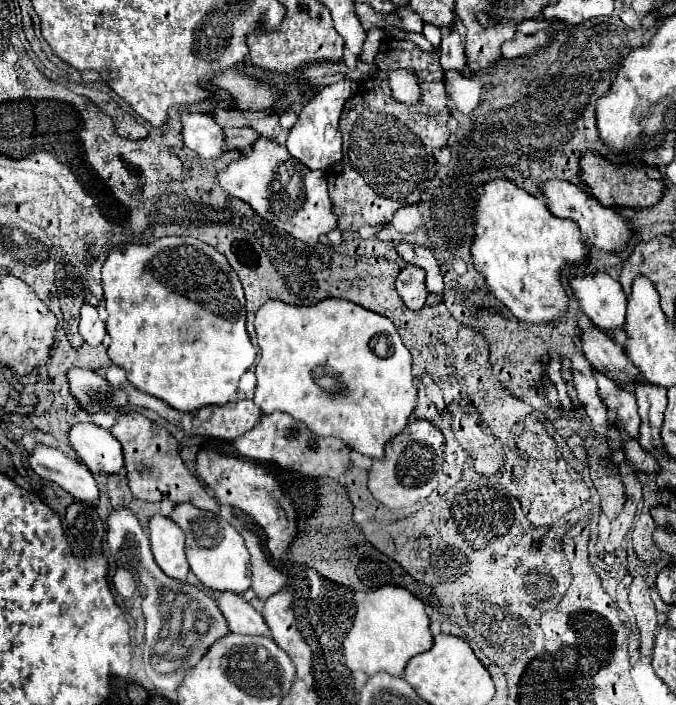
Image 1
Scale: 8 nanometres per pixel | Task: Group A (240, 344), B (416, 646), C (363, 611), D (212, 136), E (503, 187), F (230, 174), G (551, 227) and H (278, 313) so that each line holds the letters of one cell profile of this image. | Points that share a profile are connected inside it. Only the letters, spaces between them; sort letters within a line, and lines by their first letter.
A
B C
D
E G
F
H

